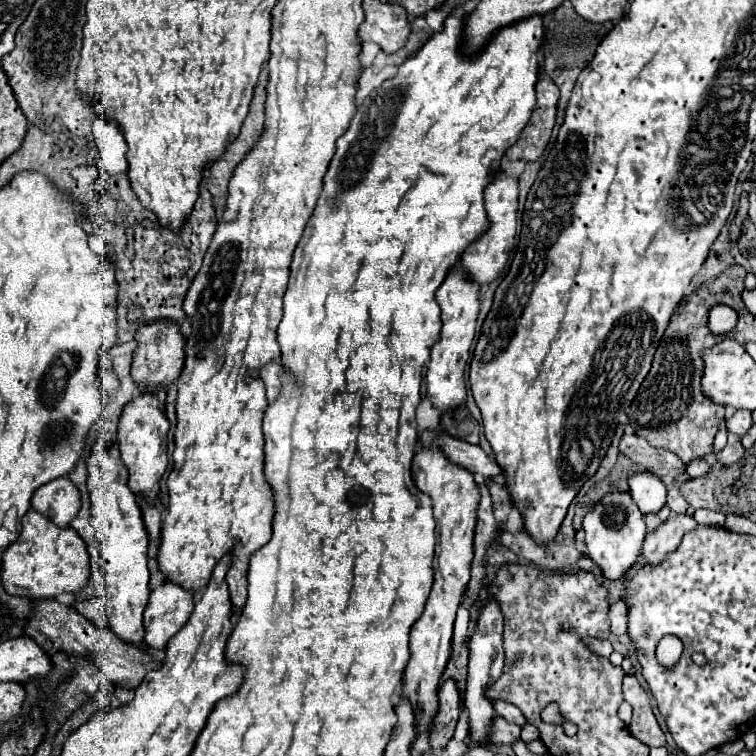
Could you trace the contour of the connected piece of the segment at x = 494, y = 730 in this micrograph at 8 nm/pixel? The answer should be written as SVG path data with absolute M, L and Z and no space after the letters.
M495 715L491 725L491 745L513 745L519 739L519 733L521 733L519 725L507 723L503 717Z

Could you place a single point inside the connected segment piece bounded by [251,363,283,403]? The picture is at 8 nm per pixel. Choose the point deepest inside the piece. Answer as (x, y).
(269, 374)

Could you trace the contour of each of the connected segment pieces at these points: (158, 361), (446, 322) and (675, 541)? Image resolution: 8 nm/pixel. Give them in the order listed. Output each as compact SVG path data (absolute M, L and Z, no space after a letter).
M145 323L135 333L137 349L133 353L131 377L135 383L143 383L147 391L165 391L169 385L177 381L185 363L185 337L177 323Z
M455 265L437 291L437 303L441 307L443 329L439 341L431 349L431 359L427 365L427 395L431 397L433 407L437 407L439 411L449 411L465 403L467 389L463 371L475 337L475 325L479 315L479 287L475 287L475 283L467 283L467 279L463 279L463 269Z
M691 513L675 515L673 519L667 519L661 523L655 531L649 531L643 543L643 559L651 565L661 563L671 551L675 551L687 531L693 531L697 527Z

